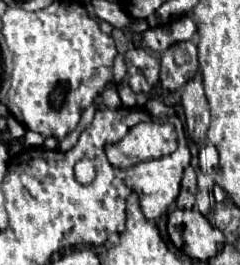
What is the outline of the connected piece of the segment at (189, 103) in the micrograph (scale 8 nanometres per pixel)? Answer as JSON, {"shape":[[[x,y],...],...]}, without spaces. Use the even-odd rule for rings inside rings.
{"shape":[[[197,73],[181,93],[185,121],[187,121],[187,133],[193,141],[201,141],[207,135],[209,129],[209,105],[203,91],[203,79],[201,73]]]}

